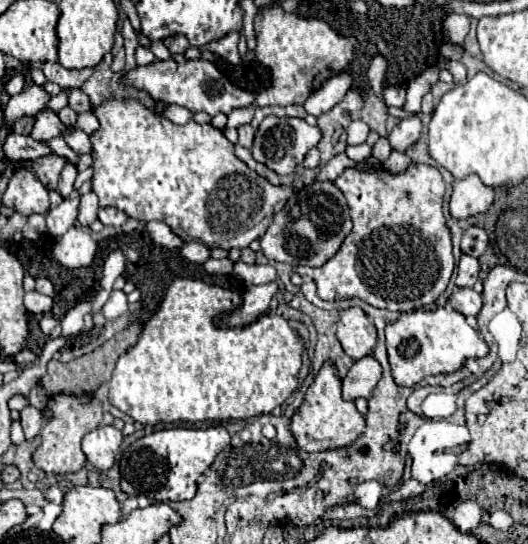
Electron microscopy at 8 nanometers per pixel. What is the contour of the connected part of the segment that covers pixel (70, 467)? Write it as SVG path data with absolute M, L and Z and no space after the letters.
M56 395L50 397L48 401L50 409L54 411L54 417L42 427L42 445L36 449L32 455L34 465L42 469L44 473L56 473L56 475L66 475L66 473L76 473L84 467L86 455L80 449L80 441L86 433L96 429L102 421L102 405L94 395Z

